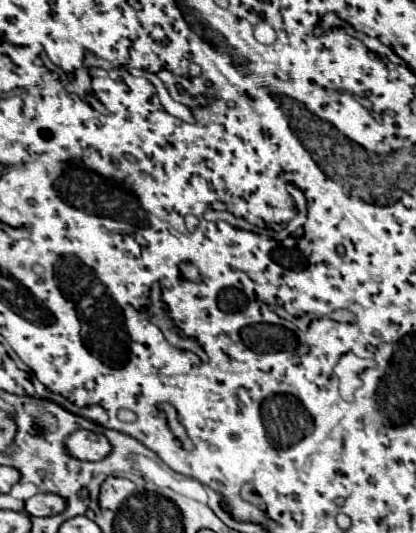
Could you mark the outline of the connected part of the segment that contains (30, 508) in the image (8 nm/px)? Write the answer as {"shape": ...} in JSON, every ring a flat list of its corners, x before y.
{"shape":[[36,494,26,500,26,512,30,516,56,516,66,510,66,500,58,494]]}

